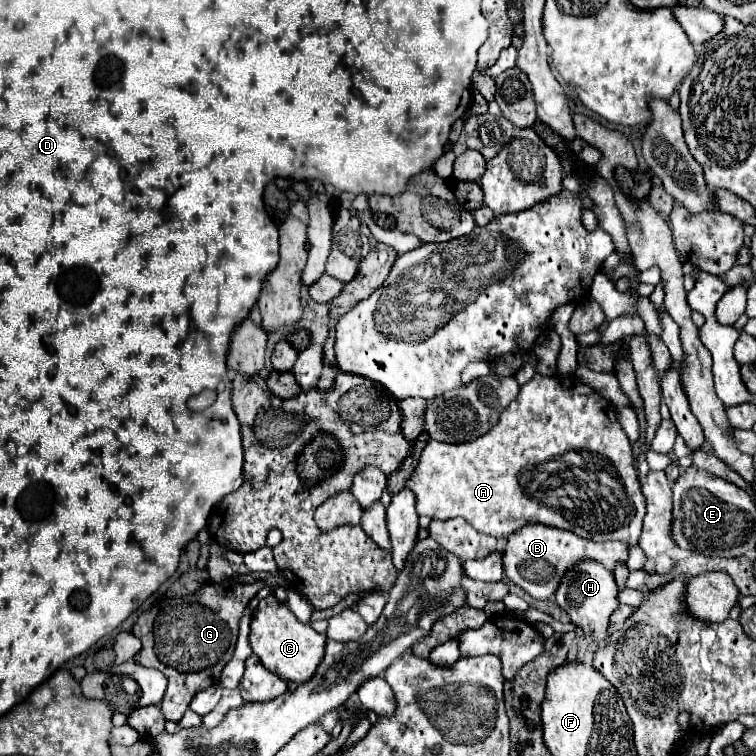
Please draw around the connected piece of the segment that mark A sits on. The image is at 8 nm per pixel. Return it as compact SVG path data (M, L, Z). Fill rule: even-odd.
M536 373L532 377L532 381L522 385L518 399L512 401L512 405L508 405L508 409L504 409L504 415L500 417L498 425L476 441L456 443L456 445L428 441L428 445L424 447L424 451L420 455L420 463L418 463L416 471L412 473L412 477L408 479L406 487L416 493L416 499L418 499L416 509L420 515L428 515L432 519L464 517L466 521L470 521L470 525L474 525L476 531L482 531L492 537L510 537L512 533L516 533L518 529L522 529L528 523L542 523L542 525L550 525L556 529L572 531L580 537L594 539L594 541L614 541L616 539L616 541L624 541L628 545L638 545L638 539L642 533L642 519L646 515L646 497L642 493L638 471L634 467L634 449L616 419L616 407L608 399L600 397L600 393L596 393L592 387L578 381L576 377L562 377L562 375L542 377L540 373Z

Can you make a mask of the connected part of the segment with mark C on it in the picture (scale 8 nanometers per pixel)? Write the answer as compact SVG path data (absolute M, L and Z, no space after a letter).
M274 595L260 601L258 611L252 617L250 625L250 645L254 653L262 659L264 667L276 673L282 681L288 683L306 683L314 677L318 665L324 659L326 635L314 631L310 625L300 623L288 605L278 603Z

